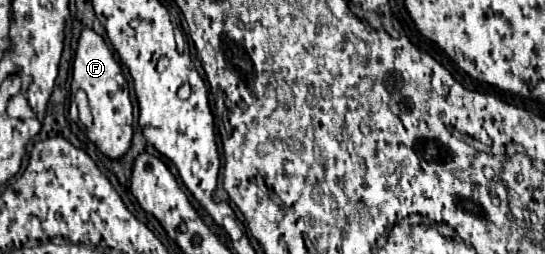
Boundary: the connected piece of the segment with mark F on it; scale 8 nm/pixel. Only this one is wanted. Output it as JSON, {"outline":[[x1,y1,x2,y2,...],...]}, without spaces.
{"outline":[[82,28,78,38,78,48,72,64,72,92,82,88,88,94,94,124,88,130,88,138,98,146,108,158,120,158,132,142,132,102,126,78,113,51,106,46,102,36,92,28]]}

